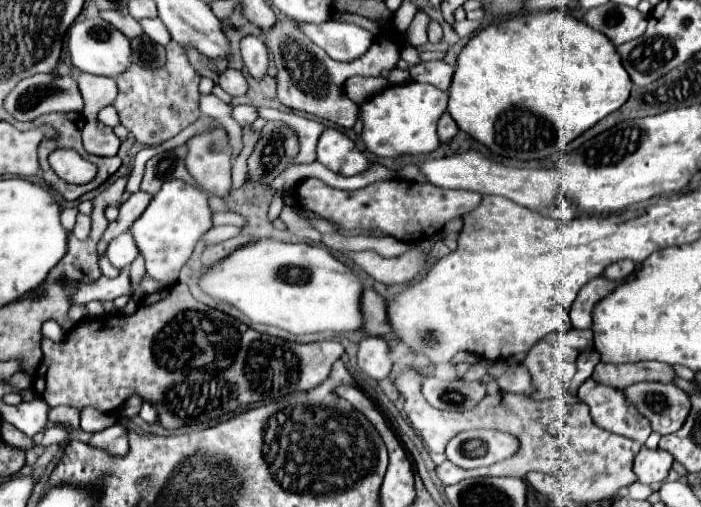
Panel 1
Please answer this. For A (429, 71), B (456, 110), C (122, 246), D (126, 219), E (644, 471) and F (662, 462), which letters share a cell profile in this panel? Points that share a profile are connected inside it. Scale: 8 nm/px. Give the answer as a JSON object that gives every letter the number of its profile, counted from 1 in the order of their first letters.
{"A":1,"B":2,"C":3,"D":4,"E":5,"F":5}

